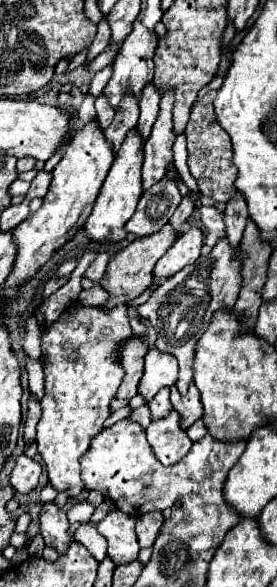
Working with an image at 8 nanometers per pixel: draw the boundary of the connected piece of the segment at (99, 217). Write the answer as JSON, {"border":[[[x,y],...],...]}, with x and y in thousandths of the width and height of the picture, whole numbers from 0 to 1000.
{"border":[[[473,227],[473,233],[458,233],[458,240],[444,244],[444,254],[430,254],[430,261],[379,302],[379,312],[357,325],[336,363],[321,366],[321,373],[307,380],[314,404],[336,414],[415,417],[415,414],[437,414],[458,407],[451,380],[487,363],[495,342],[509,336],[509,308],[502,308],[509,281],[516,281],[516,247],[502,247],[502,233],[487,233],[487,227]]]}

